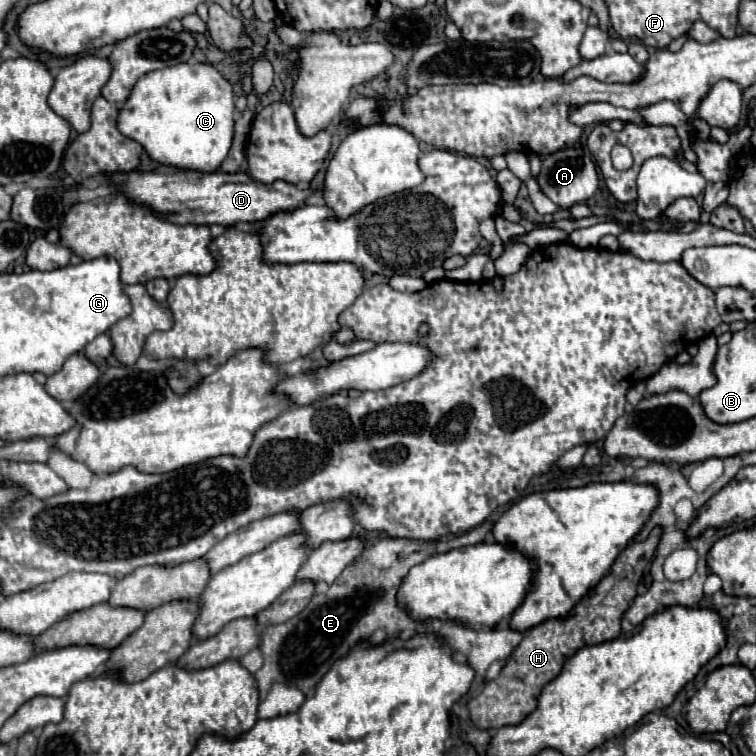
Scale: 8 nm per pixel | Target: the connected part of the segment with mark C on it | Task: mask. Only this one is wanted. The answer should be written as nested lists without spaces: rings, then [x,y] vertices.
[[[183,62],[141,76],[119,112],[119,130],[167,166],[213,172],[227,158],[235,126],[233,86],[211,64]]]

